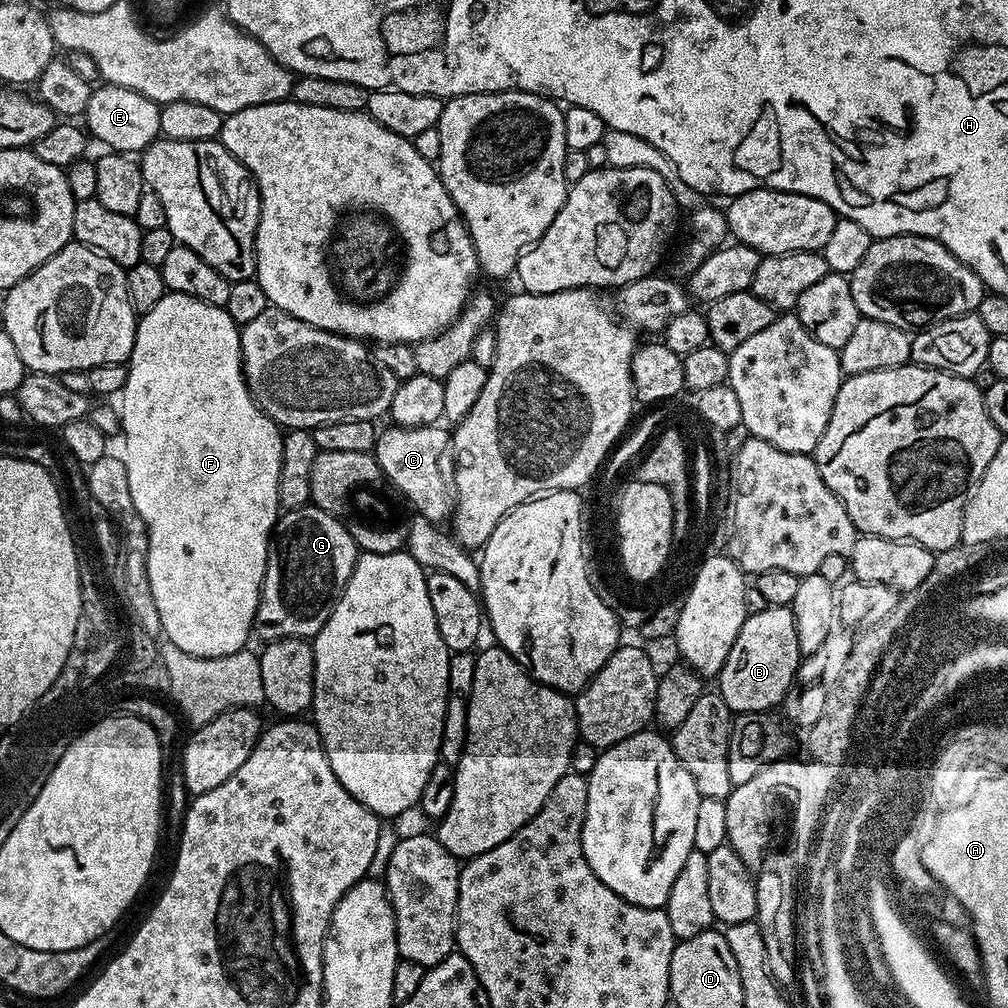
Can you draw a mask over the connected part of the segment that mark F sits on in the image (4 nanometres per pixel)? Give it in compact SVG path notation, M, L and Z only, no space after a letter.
M165 291L162 302L158 302L154 310L139 317L132 354L126 363L128 377L122 393L124 401L118 404L122 439L124 438L122 459L130 482L130 498L134 502L134 510L144 519L148 589L152 591L163 639L178 646L178 650L186 650L186 654L201 656L207 660L234 654L247 645L244 643L247 642L248 635L253 635L260 587L264 581L268 561L268 549L277 519L282 512L278 498L278 478L284 461L282 429L256 405L248 392L248 383L244 380L244 367L240 364L240 328L224 308L207 304L193 296Z

